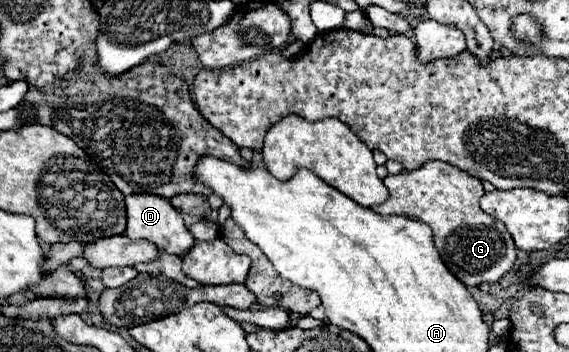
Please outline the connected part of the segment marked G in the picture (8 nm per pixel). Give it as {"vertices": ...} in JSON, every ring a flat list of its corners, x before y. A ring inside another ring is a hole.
{"vertices":[[438,160,426,162,414,172,388,174,384,184,390,198,384,204,376,204,372,210,380,214,400,214,420,220,432,228,434,246,446,264,446,268,466,286,478,286,482,282,496,282,512,270,516,260,516,246,504,224,482,212,478,200,484,194,482,182,452,164]]}

